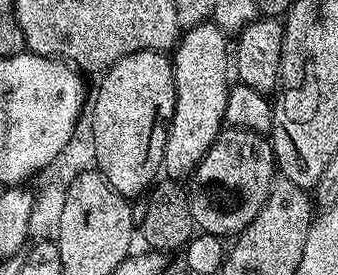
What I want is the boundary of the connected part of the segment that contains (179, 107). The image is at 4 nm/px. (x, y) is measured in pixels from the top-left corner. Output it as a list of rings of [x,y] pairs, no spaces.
[[[208,19],[186,28],[172,50],[175,107],[173,118],[167,122],[169,134],[163,151],[163,169],[170,178],[188,178],[225,125],[227,95],[231,84],[230,66],[228,69],[221,62],[231,57],[230,42],[228,45],[225,41],[228,41],[227,34]]]

